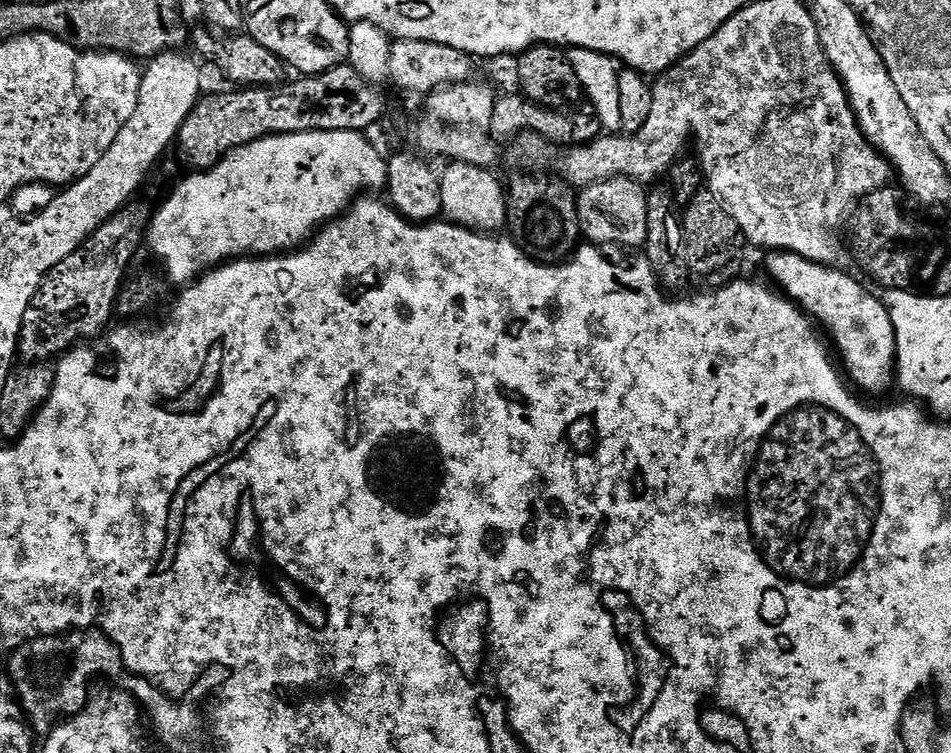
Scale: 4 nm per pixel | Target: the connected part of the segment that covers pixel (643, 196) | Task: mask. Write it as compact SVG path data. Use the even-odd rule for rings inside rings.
M615 176L579 189L576 197L583 239L592 246L621 244L643 249L647 242L647 200L649 193L639 180Z

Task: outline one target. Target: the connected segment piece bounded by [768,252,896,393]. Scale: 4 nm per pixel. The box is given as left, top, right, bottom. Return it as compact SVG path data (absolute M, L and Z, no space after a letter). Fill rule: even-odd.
M772 252L769 257L768 272L773 280L771 283L793 301L796 307L808 313L823 331L825 328L832 335L831 343L834 348L836 343L835 351L838 356L840 351L840 356L844 359L842 368L847 379L861 393L884 392L891 384L893 387L896 335L883 299L879 295L871 296L854 277L836 272L840 270L833 270L823 264L810 262L793 252Z

